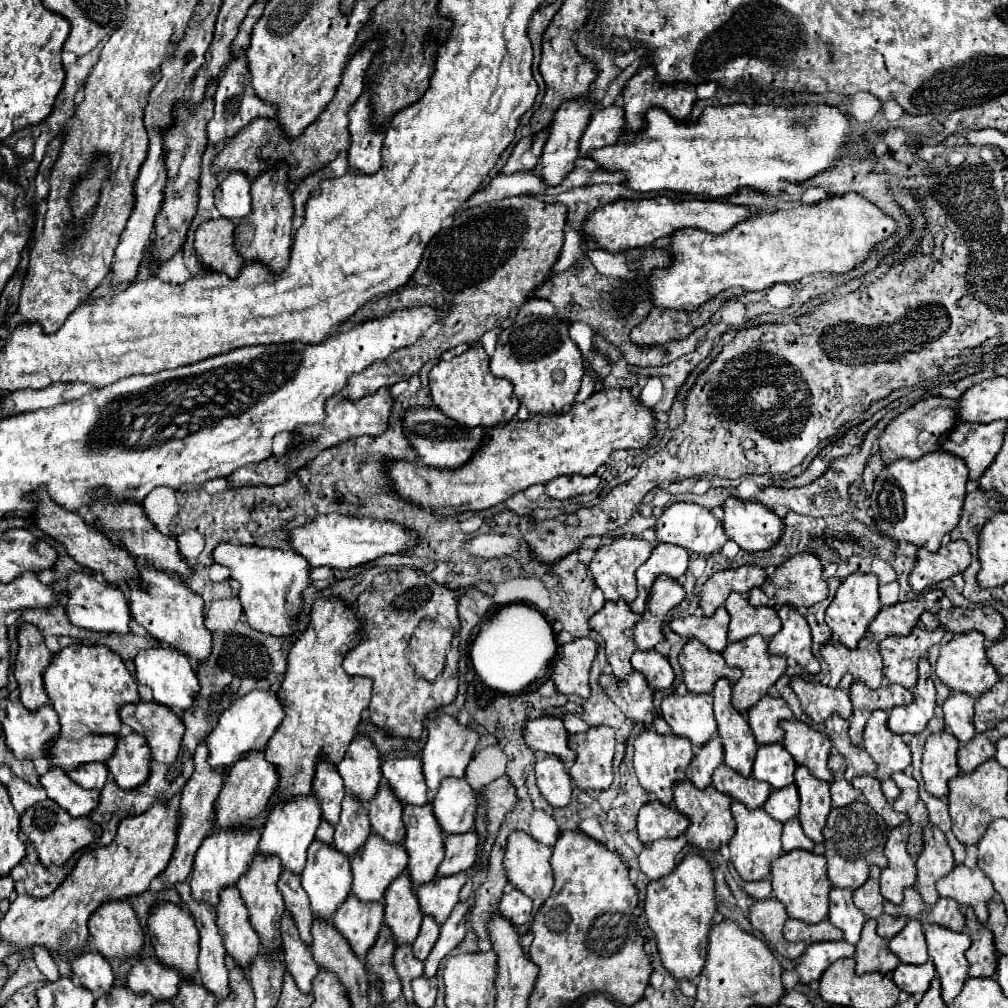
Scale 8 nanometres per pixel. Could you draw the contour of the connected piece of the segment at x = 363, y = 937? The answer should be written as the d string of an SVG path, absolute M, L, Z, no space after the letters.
M351 894L333 916L333 926L349 940L353 952L363 958L383 928L383 902L357 902Z

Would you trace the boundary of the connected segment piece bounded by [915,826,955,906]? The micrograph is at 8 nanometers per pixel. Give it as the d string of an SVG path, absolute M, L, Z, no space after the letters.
M927 826L923 830L923 850L921 856L917 858L915 890L929 906L933 906L939 900L935 882L949 874L953 866L955 862L945 834L941 834L941 830L937 830L935 826Z

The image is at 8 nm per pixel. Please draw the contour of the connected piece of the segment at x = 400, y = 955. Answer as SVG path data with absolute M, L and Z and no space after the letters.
M411 944L397 946L397 952L395 952L395 970L397 970L399 980L403 984L403 996L407 998L407 1002L413 1002L411 980L423 976L423 962L413 956Z

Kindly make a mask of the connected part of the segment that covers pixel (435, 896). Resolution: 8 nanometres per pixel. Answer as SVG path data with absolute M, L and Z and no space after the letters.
M453 874L453 876L435 876L433 882L427 882L417 890L417 898L421 904L423 914L433 916L439 924L443 924L453 906L459 902L459 890L467 882L467 874Z

